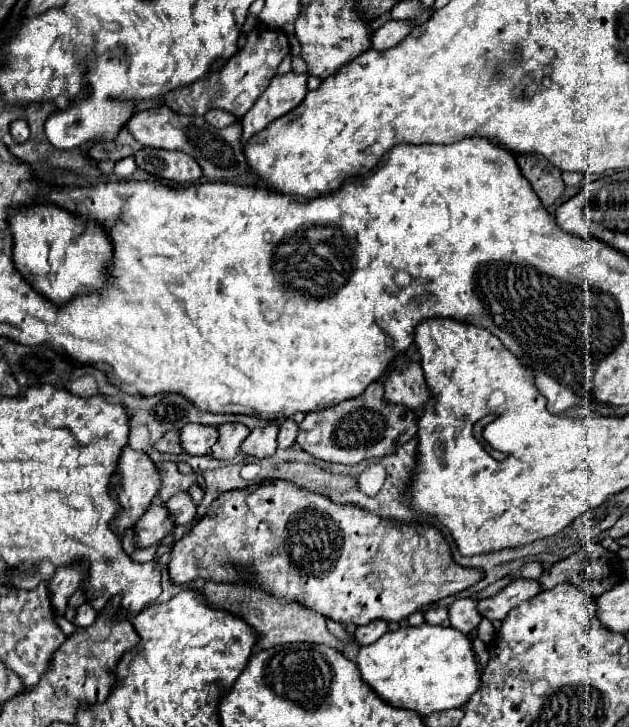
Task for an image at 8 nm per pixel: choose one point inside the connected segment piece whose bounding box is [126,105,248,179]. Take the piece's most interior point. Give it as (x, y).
(219, 151)

